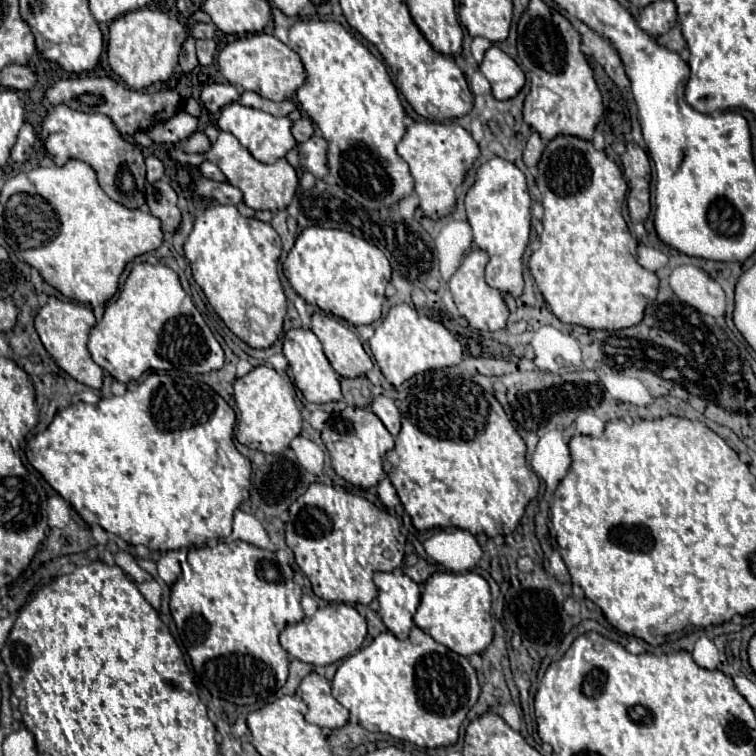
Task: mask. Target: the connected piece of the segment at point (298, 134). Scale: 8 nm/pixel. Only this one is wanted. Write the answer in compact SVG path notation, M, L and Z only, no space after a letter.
M300 117L298 121L294 121L294 125L292 125L292 135L294 135L294 139L296 139L298 143L310 139L312 133L314 133L314 125L312 125L312 121L310 121L308 117Z

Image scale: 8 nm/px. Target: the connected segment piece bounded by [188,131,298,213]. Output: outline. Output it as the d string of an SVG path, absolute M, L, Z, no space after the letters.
M220 131L220 137L216 139L214 147L208 151L208 153L202 153L202 155L190 155L188 161L190 161L190 167L194 165L200 165L204 159L210 159L214 161L224 177L228 179L230 185L238 187L244 195L244 203L248 207L252 207L254 211L282 211L290 205L294 193L296 193L296 187L298 187L298 177L296 177L296 171L288 165L286 159L278 159L276 163L272 165L264 165L260 161L256 161L242 145L240 141L232 135L232 133L224 133Z

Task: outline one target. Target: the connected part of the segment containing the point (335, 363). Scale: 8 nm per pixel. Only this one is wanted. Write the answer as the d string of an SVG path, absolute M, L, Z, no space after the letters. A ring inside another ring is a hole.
M314 313L312 331L322 341L324 353L340 377L356 379L372 371L372 357L364 351L352 329L341 320L326 313Z

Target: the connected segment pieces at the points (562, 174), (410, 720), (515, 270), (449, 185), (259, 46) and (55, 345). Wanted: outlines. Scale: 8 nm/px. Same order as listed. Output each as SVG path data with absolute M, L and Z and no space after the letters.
M560 135L546 143L538 163L536 185L542 193L544 231L540 235L538 249L530 257L528 269L552 313L562 323L574 323L586 329L614 331L638 325L638 321L644 317L646 305L654 301L658 293L658 277L636 261L638 241L630 235L622 217L622 203L628 191L628 183L622 177L620 167L608 159L604 151L596 151L590 141Z
M414 627L408 639L400 641L390 631L380 633L368 647L344 659L332 679L334 699L346 709L358 709L358 723L368 731L388 733L400 741L410 741L420 747L436 749L450 747L458 741L458 731L472 705L480 695L480 685L470 661L448 647L436 643L420 627Z
M494 157L476 173L476 183L466 195L468 223L474 231L474 243L490 255L486 265L486 283L502 293L520 297L524 289L522 255L530 241L530 195L524 173L510 161Z
M420 121L408 127L404 139L396 147L398 155L410 165L414 191L420 199L420 209L426 217L438 219L456 209L456 187L464 181L472 163L480 157L480 147L468 131L456 123Z
M256 33L252 37L236 39L228 43L220 51L218 65L220 65L220 73L232 85L240 85L246 91L254 91L270 101L290 99L296 93L296 89L306 81L306 71L300 57L278 37L266 33Z
M50 297L48 303L36 315L36 331L38 331L46 351L54 357L54 361L68 375L72 375L78 383L84 383L92 389L100 389L102 387L102 369L94 363L94 359L90 357L90 353L86 349L88 333L94 325L96 325L96 319L94 319L92 309L77 302L60 301L56 297Z

